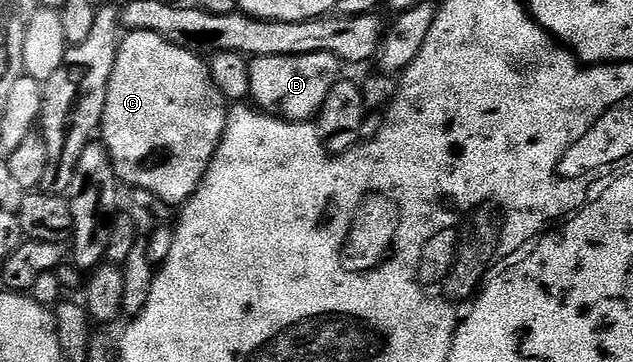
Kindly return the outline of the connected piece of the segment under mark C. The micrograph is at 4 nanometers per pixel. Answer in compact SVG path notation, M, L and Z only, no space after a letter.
M126 32L108 82L100 140L106 145L114 173L130 188L152 190L172 206L181 206L196 194L226 129L228 101L216 90L207 61L155 32Z

